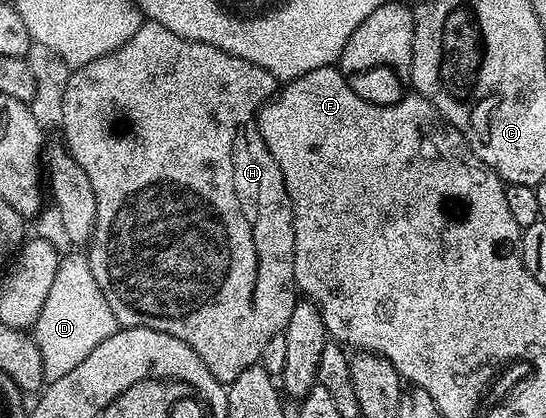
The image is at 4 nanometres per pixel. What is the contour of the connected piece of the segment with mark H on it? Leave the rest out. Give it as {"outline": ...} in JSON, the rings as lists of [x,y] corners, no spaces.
{"outline":[[[144,21],[138,33],[134,33],[126,45],[75,68],[63,94],[62,119],[58,126],[60,131],[64,130],[62,142],[74,161],[82,165],[86,177],[90,177],[94,201],[98,201],[98,221],[94,225],[92,241],[86,247],[88,264],[119,326],[158,329],[186,341],[186,345],[190,345],[190,349],[194,349],[194,353],[206,361],[206,369],[225,385],[232,383],[242,369],[259,364],[266,341],[284,334],[284,327],[290,321],[290,313],[294,313],[294,305],[298,301],[294,277],[292,202],[286,193],[282,169],[278,169],[278,161],[274,161],[256,127],[256,114],[277,91],[278,80],[274,73],[262,69],[262,65],[250,65],[250,61],[242,57],[214,49],[214,45],[178,37],[178,33],[170,33],[166,25]]]}

